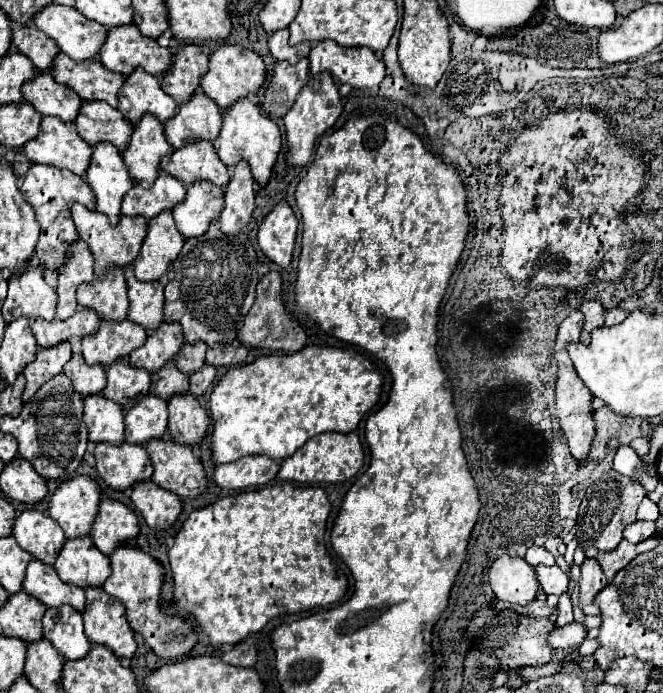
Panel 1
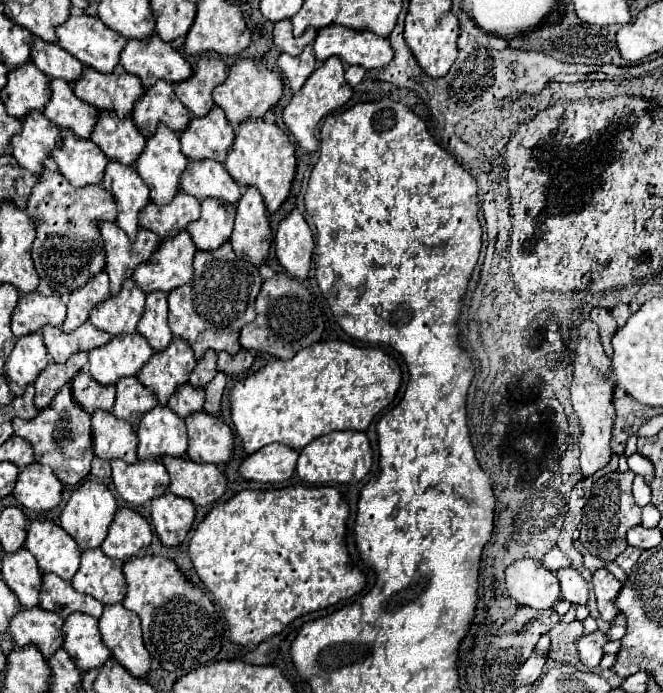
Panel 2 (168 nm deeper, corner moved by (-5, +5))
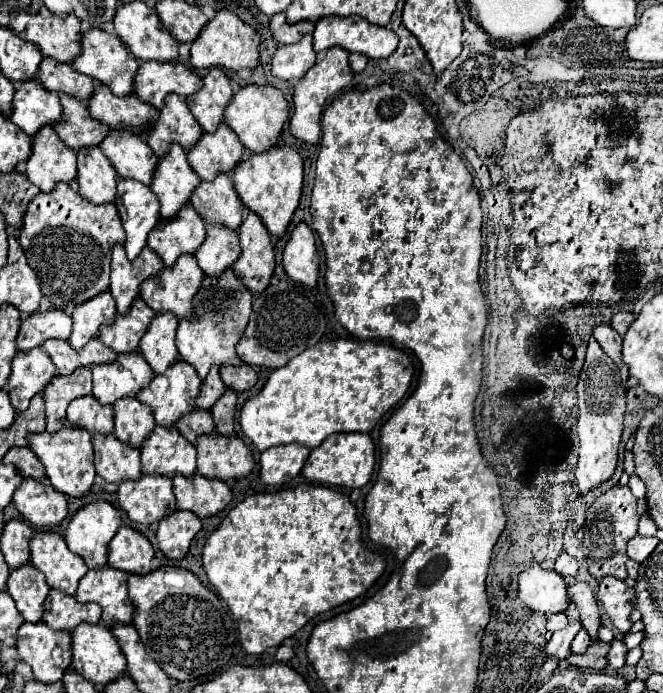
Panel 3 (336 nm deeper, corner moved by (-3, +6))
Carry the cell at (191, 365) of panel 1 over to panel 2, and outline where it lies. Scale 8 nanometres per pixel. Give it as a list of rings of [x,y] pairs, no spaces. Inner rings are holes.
[[[207,350],[207,354],[203,354],[203,358],[197,360],[189,382],[195,388],[205,388],[205,384],[211,382],[215,372],[217,372],[217,364],[215,362],[217,362],[217,352],[215,350]]]

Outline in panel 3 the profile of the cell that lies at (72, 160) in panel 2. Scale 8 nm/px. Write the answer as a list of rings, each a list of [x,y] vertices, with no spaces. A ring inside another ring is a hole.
[[[99,147],[81,149],[77,153],[77,185],[79,193],[97,205],[115,201],[117,171]]]

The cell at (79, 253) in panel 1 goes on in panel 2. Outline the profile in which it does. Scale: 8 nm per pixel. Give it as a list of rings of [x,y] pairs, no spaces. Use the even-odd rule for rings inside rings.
[[[101,270],[99,274],[95,274],[95,278],[91,278],[91,282],[87,282],[87,286],[71,292],[71,298],[67,302],[67,318],[61,330],[73,332],[87,320],[91,308],[95,308],[107,296],[109,296],[109,278],[107,272]]]

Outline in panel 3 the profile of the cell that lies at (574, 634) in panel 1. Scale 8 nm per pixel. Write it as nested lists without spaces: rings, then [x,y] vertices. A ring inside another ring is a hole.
[[[615,639],[615,641],[611,643],[611,651],[609,651],[609,655],[607,655],[607,659],[609,659],[609,669],[613,669],[613,671],[621,669],[621,667],[625,665],[627,651],[629,651],[629,649],[625,647],[625,643],[623,643],[621,639]]]

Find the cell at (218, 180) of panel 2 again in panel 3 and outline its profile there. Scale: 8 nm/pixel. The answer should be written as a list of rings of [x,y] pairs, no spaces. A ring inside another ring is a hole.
[[[221,173],[211,183],[203,181],[193,191],[191,205],[207,225],[221,223],[233,231],[241,227],[241,221],[245,217],[245,207],[235,193],[233,181],[225,173]]]

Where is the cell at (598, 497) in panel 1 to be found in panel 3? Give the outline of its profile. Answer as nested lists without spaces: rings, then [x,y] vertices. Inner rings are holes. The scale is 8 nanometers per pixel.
[[[613,487],[607,493],[603,493],[587,511],[587,523],[585,523],[585,537],[583,537],[583,553],[587,557],[589,573],[591,577],[599,583],[601,577],[617,577],[617,579],[627,579],[627,553],[625,547],[629,539],[637,535],[637,499],[631,495],[629,487]]]

